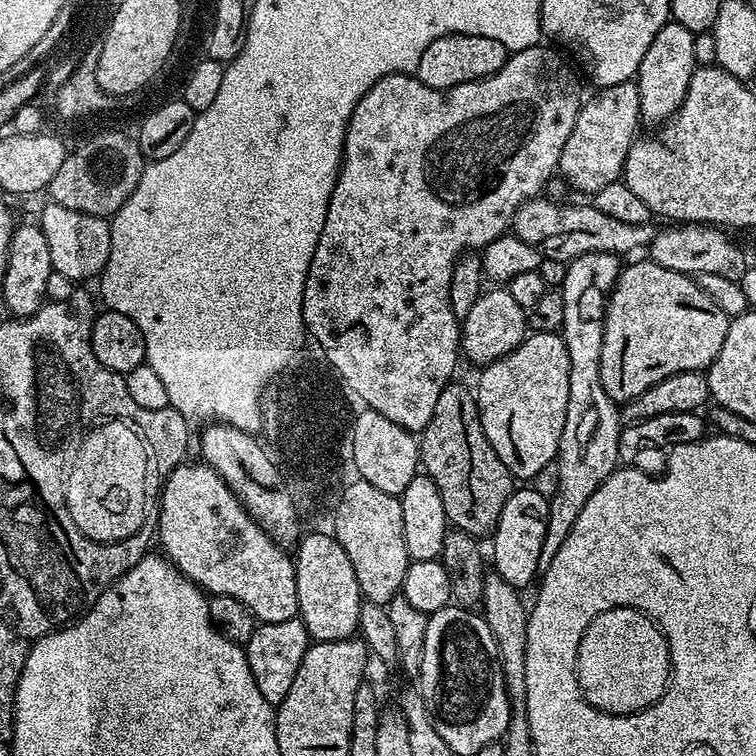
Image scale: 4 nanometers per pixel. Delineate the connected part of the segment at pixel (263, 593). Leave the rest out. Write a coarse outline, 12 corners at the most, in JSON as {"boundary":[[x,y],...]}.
{"boundary":[[203,462],[167,473],[163,555],[257,621],[298,616],[296,565]]}

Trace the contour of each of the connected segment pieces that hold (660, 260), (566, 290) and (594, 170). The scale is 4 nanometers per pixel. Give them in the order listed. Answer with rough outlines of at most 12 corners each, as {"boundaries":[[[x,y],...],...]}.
{"boundaries":[[[677,223],[646,252],[693,278],[740,280],[750,260],[727,231]],[[615,252],[567,263],[570,359],[538,573],[619,463],[622,416],[601,382]],[[635,79],[580,105],[558,169],[594,194],[623,177],[642,124]]]}

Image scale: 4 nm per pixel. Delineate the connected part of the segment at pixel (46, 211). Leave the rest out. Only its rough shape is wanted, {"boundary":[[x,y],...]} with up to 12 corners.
{"boundary":[[48,202],[38,223],[52,271],[99,277],[110,258],[105,217]]}

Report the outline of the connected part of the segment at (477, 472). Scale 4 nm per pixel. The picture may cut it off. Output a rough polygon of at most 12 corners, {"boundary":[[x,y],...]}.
{"boundary":[[445,384],[419,437],[449,525],[488,538],[514,478],[473,389]]}

